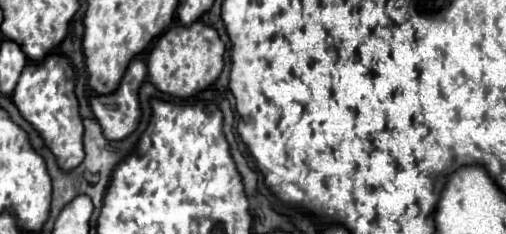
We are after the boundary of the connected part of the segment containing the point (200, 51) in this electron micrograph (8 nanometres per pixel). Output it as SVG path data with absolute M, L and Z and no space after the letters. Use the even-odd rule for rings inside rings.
M194 22L192 26L170 26L154 44L148 56L148 82L154 84L160 92L166 92L176 98L188 98L210 84L216 82L224 68L224 44L218 32L202 22Z

